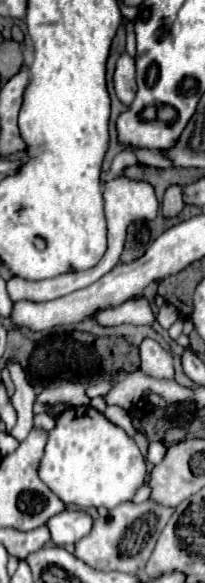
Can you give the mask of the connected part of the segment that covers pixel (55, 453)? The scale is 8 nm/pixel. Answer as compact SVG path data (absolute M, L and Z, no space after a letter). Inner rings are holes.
M88 406L82 410L70 408L56 420L56 428L48 432L48 444L38 474L68 506L114 508L122 502L130 502L144 484L146 462L136 442L122 428Z

